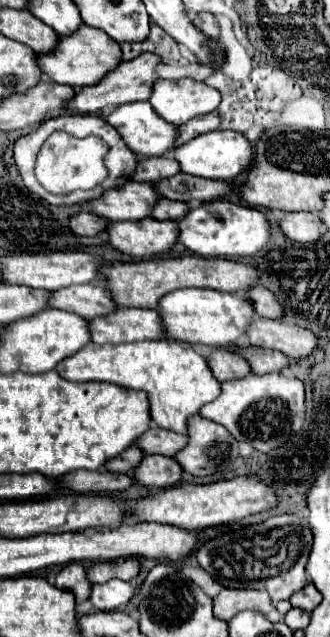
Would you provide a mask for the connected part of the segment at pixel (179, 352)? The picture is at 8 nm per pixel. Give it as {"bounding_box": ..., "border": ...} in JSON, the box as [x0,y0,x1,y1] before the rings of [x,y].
{"bounding_box":[56,340,220,434],"border":[[[144,340],[130,344],[96,346],[90,342],[84,350],[64,358],[56,372],[70,382],[112,382],[132,390],[144,390],[150,402],[152,422],[164,430],[186,434],[186,420],[192,414],[212,402],[220,394],[220,382],[212,376],[212,370],[204,356],[200,356],[192,346],[166,342],[166,340]]]}

